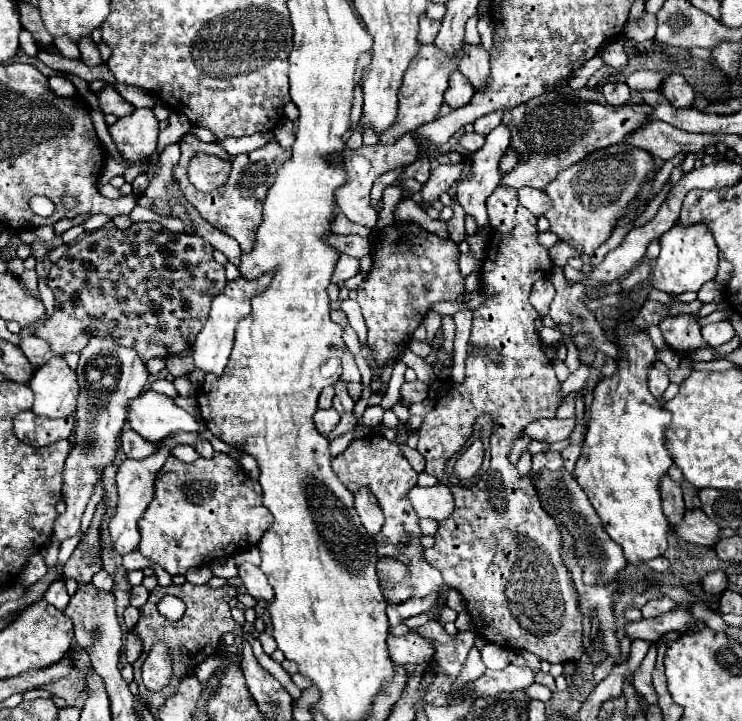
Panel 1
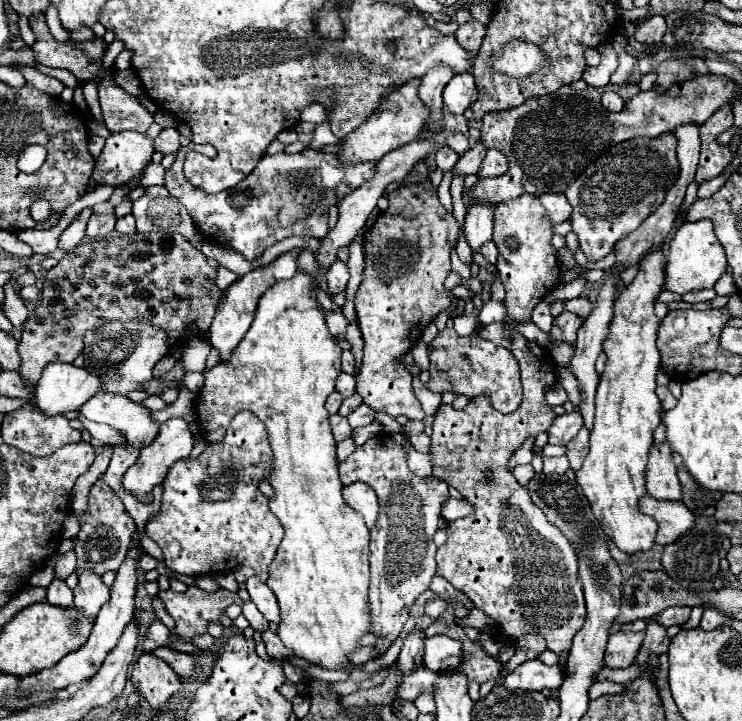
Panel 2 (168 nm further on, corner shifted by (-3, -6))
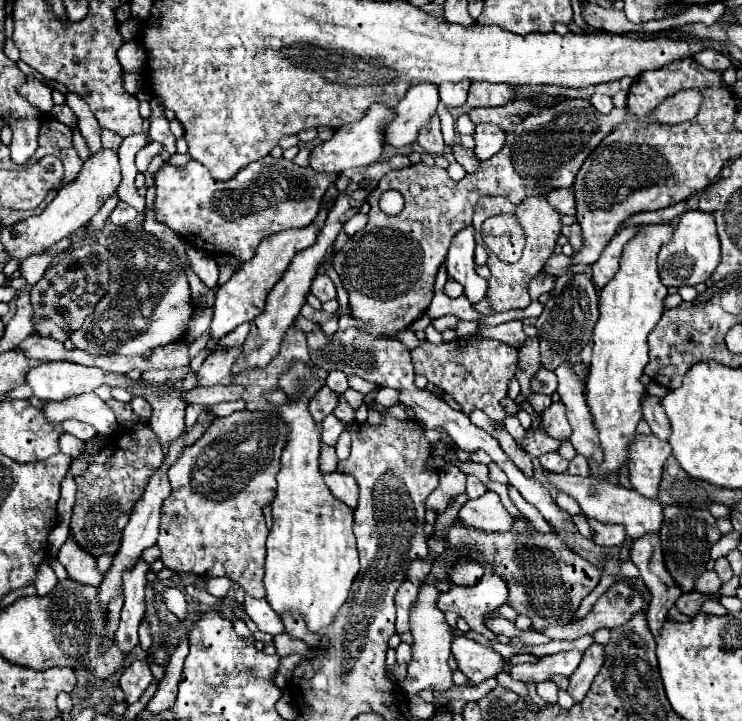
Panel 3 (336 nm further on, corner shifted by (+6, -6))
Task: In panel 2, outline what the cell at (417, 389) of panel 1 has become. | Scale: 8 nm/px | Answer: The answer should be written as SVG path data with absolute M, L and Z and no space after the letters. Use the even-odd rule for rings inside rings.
M445 328L435 336L429 344L429 360L431 360L431 380L427 388L433 392L453 392L465 394L467 398L487 396L491 406L501 414L511 414L517 410L521 402L521 380L519 380L519 362L515 356L503 348L495 346L479 338L477 332L469 336L459 336L453 328Z

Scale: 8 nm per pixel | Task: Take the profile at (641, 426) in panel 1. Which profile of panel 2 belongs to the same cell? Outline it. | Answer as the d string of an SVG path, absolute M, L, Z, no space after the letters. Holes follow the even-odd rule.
M653 250L639 262L639 272L635 280L625 286L615 298L615 314L609 324L609 338L603 342L603 352L607 354L607 364L601 374L601 382L595 398L595 428L591 432L591 450L585 464L577 474L577 482L591 504L593 516L599 516L603 532L617 544L619 550L627 554L647 552L655 544L657 524L651 516L639 512L639 498L647 494L645 490L645 466L649 448L653 444L653 430L661 422L661 406L655 394L655 374L659 370L659 350L655 346L659 318L655 316L655 302L665 286L665 256L661 250Z

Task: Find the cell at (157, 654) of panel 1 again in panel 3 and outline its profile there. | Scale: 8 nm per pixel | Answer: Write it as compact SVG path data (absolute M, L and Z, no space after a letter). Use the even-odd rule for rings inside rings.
M134 660L128 668L124 668L120 676L120 688L126 694L126 702L134 704L142 696L142 692L150 686L152 680L154 676L144 660Z

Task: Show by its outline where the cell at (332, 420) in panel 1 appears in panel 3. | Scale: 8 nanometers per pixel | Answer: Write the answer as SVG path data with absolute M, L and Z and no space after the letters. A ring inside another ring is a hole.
M326 416L322 420L322 442L328 444L328 446L334 446L338 442L338 436L342 434L344 430L344 424L336 418L336 416Z

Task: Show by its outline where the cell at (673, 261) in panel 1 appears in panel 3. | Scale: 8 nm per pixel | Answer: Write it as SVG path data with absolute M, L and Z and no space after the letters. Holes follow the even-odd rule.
M688 210L680 216L672 240L664 244L658 254L658 270L662 284L666 288L696 286L700 282L706 282L712 276L718 262L720 262L720 242L714 226L714 216L700 210Z

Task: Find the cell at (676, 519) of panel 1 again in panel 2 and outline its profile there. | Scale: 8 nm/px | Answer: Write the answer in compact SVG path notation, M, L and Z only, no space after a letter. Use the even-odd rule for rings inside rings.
M665 442L651 446L651 456L647 462L647 494L651 494L653 498L681 498L681 484L677 480L677 468L671 454L673 450Z

